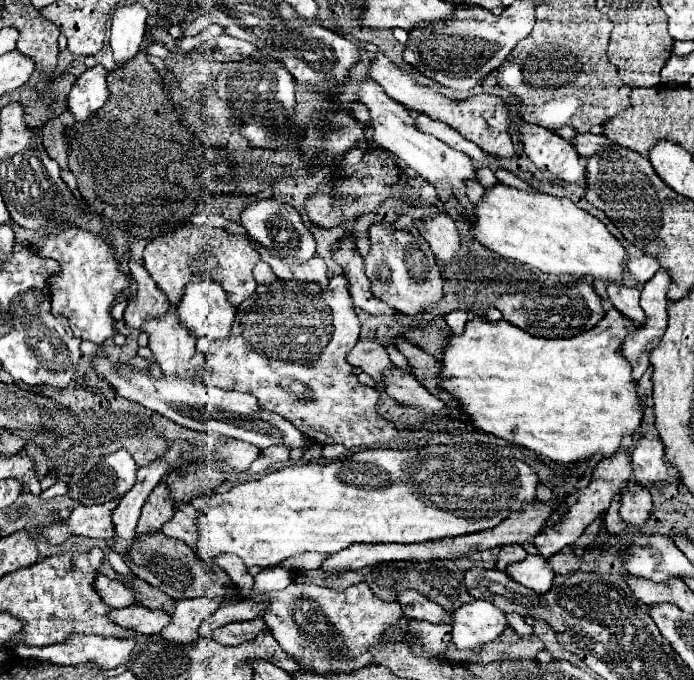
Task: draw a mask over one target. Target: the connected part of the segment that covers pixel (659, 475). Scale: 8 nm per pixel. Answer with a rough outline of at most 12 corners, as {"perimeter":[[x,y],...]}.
{"perimeter":[[641,438],[631,452],[639,486],[667,478],[661,440]]}

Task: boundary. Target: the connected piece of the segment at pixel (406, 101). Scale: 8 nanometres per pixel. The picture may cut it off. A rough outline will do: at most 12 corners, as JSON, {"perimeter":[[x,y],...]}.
{"perimeter":[[383,54],[369,76],[405,110],[425,112],[499,158],[517,156],[509,106],[455,102]]}

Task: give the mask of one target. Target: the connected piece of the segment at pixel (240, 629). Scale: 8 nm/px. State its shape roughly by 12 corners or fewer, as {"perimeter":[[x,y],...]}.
{"perimeter":[[259,618],[231,622],[213,630],[223,646],[253,640],[267,626]]}

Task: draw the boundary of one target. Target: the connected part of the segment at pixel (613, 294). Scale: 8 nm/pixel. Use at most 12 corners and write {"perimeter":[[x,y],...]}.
{"perimeter":[[609,284],[611,304],[635,324],[645,324],[639,288]]}

